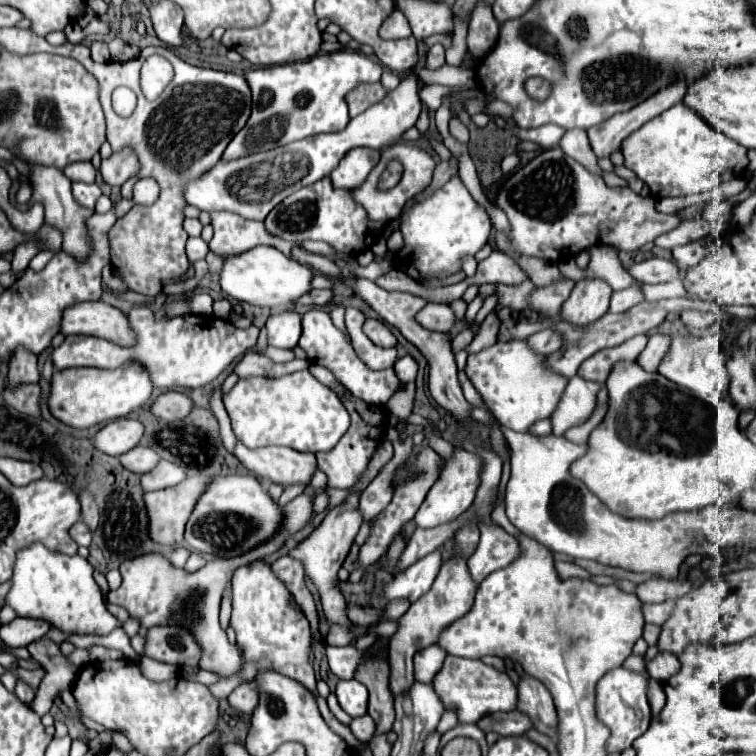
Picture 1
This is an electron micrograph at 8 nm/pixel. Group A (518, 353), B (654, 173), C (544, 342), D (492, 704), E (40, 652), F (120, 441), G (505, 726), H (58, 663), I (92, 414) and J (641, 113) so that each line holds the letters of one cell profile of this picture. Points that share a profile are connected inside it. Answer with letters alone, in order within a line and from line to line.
A
B
C
D
E H
F
G
I
J

